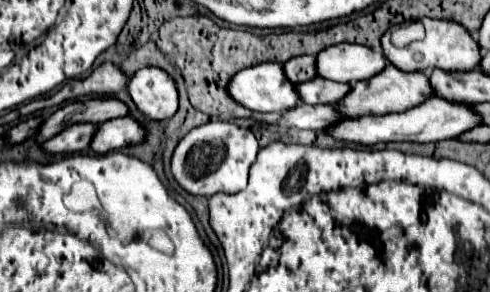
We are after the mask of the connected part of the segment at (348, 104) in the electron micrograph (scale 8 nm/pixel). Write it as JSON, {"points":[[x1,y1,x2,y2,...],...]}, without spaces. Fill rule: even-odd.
{"points":[[387,64,381,74,375,78,369,78,367,82,355,82,351,90,335,104,335,110,343,118,353,116,379,116,379,114,393,114,393,112,405,112,409,108,419,106,419,102,425,102,431,96,431,88,427,86,425,74,403,74,401,70,395,70,395,66]]}

